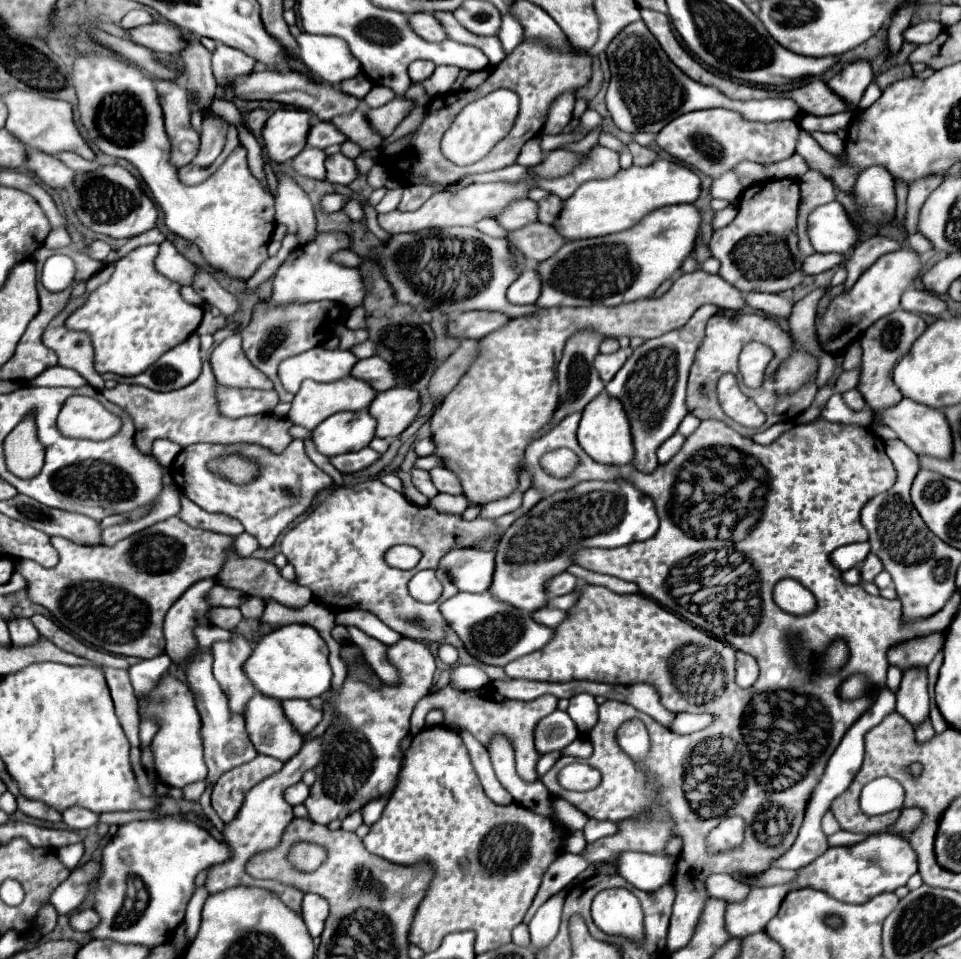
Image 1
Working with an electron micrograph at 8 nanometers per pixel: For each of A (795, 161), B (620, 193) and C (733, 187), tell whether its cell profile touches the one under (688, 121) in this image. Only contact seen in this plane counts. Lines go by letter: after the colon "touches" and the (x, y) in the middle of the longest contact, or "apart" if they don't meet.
A: touches (778, 161)
B: touches (682, 163)
C: touches (723, 174)

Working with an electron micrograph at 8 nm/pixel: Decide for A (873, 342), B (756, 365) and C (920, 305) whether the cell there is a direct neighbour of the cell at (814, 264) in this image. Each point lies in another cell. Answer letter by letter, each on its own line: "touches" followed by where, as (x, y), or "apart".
A: apart
B: apart
C: apart

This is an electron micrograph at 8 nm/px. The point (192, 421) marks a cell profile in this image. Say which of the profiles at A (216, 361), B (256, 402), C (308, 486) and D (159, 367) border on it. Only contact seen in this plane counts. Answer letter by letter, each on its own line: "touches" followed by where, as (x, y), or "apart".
A: touches (211, 370)
B: touches (233, 418)
C: touches (241, 442)
D: touches (172, 389)

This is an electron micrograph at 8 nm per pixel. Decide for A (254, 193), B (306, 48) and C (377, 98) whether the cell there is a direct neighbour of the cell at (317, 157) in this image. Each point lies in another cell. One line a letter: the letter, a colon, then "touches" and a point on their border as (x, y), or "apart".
A: apart
B: apart
C: apart

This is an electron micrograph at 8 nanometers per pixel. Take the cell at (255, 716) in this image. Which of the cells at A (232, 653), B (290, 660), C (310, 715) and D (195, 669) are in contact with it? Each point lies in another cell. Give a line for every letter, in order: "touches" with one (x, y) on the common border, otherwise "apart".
A: touches (247, 702)
B: touches (268, 696)
C: touches (288, 721)
D: touches (248, 735)

